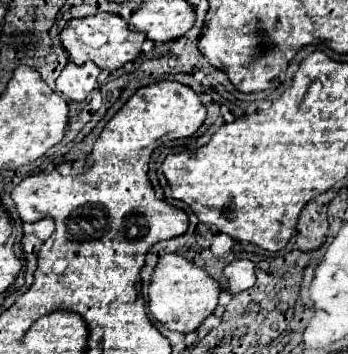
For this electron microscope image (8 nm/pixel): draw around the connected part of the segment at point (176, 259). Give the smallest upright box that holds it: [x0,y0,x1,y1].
[148,254,220,334]

